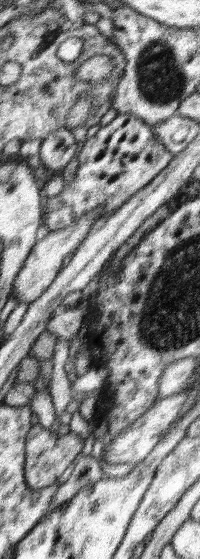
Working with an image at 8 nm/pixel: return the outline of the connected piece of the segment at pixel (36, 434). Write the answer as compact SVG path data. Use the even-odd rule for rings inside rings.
M36 424L28 431L23 451L23 466L19 469L24 474L26 484L31 489L41 489L56 483L66 467L75 460L82 450L83 441L74 432L57 436L50 429Z

